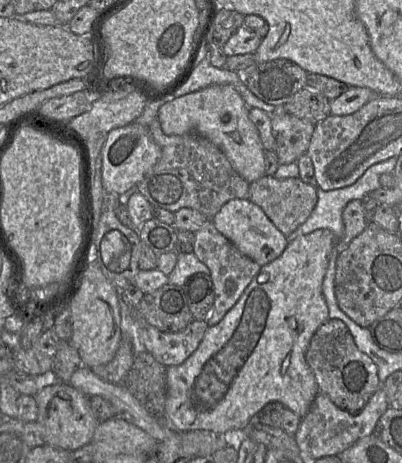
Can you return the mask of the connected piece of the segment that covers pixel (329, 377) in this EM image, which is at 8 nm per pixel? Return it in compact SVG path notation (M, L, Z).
M329 318L318 327L309 342L305 359L314 373L319 393L325 394L337 407L351 414L358 413L377 389L382 386L377 375L377 366L357 348L349 329L339 319Z

